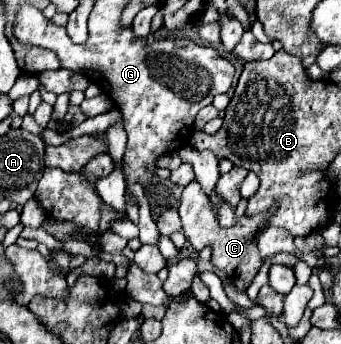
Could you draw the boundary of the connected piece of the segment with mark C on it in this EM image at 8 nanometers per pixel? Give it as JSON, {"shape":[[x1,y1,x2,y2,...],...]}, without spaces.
{"shape":[[193,180,183,190,183,198,181,198,181,206,179,206,179,216,181,216,181,222,183,222,183,232,185,232,187,240,193,244,193,248,201,250,205,246,211,246,213,248,213,256,211,256,213,266,215,268,223,268,239,290,247,290,247,286,251,284,253,276,261,268,261,260,263,258,259,256,259,250,257,250,257,238,267,228,267,224,265,224,267,214,259,214,259,216,251,216,251,218,243,216,235,226,219,228,215,212,211,210,209,198,201,190,199,182]]}

